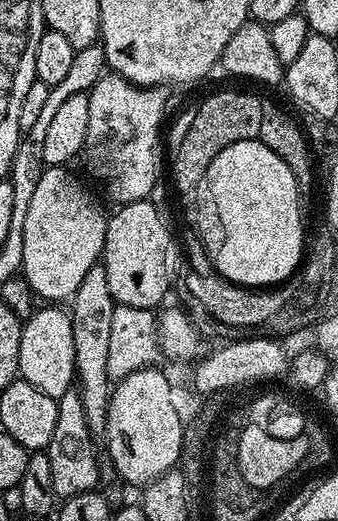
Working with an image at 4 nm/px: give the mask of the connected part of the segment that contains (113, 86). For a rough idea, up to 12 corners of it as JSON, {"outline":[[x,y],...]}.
{"outline":[[103,75],[84,160],[114,205],[158,183],[164,92]]}

